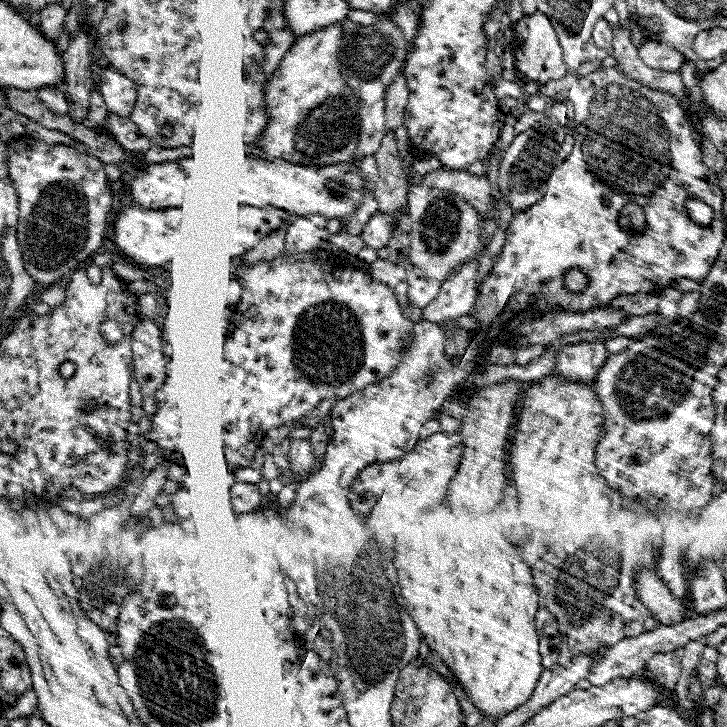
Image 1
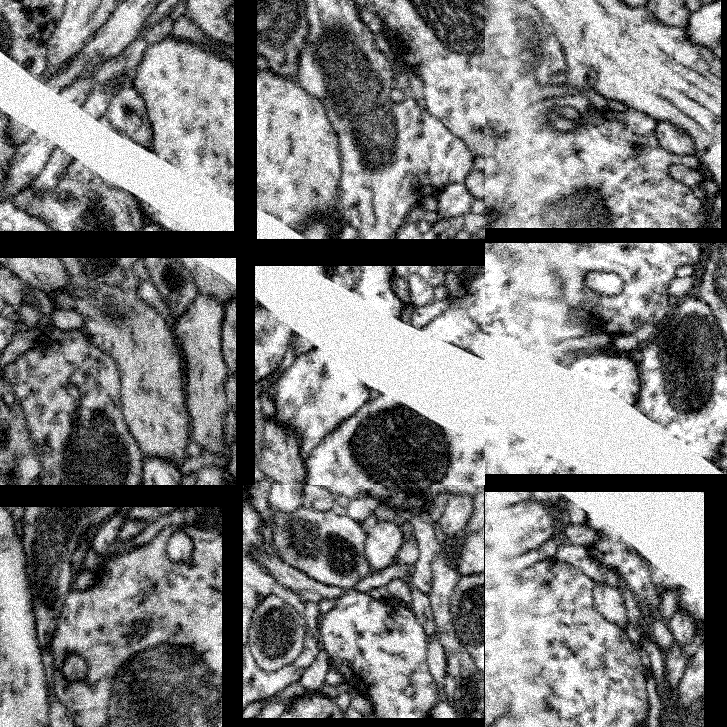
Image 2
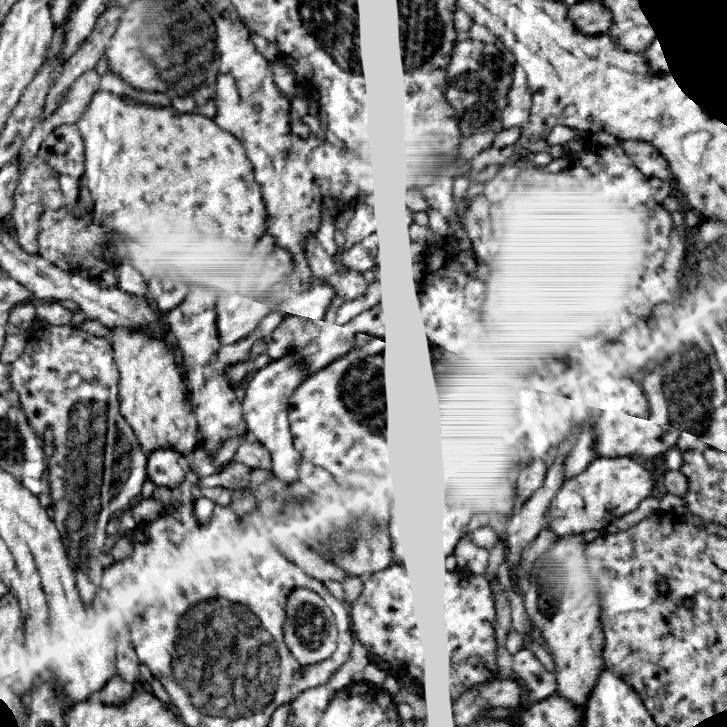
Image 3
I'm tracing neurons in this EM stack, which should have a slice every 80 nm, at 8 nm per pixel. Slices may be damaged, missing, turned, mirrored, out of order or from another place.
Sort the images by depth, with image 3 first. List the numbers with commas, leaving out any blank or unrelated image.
3, 2, 1

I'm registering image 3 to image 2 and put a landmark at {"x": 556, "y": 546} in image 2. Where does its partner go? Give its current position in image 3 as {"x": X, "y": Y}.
{"x": 662, "y": 497}

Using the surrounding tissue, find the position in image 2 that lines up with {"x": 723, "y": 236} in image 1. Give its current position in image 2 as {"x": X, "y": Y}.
{"x": 48, "y": 650}

